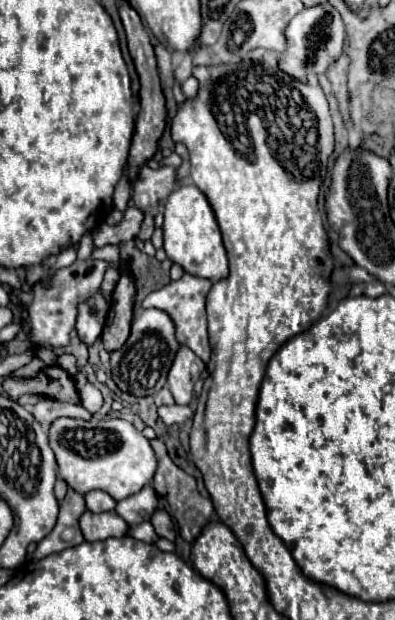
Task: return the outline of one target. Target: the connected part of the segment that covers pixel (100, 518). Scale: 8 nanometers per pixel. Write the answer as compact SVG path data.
M85 511L79 519L85 541L103 541L107 537L125 537L129 533L127 521L117 513L89 513Z

